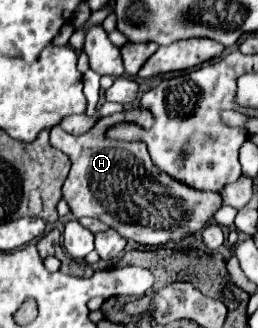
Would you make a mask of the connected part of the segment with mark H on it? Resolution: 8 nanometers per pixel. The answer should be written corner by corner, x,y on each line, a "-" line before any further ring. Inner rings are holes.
140,108
112,114
100,118
92,130
80,136
72,136
60,126
50,130
50,144
56,150
62,150
72,162
62,194
74,216
100,218
124,238
144,246
182,242
188,234
204,228
212,214
222,206
220,196
216,192
198,192
160,172
152,164
144,142
108,138
106,130
120,122
132,122
148,130
152,126
152,114

